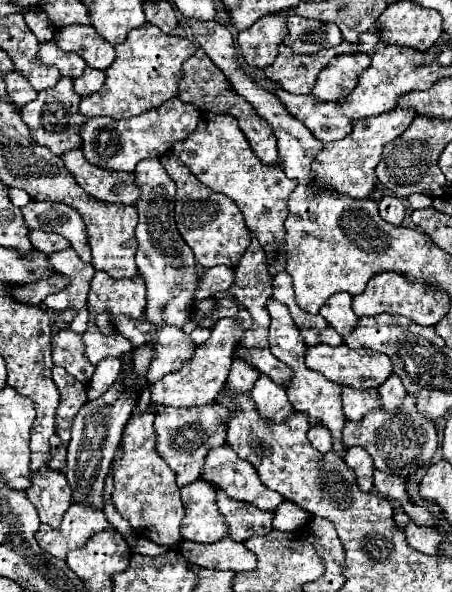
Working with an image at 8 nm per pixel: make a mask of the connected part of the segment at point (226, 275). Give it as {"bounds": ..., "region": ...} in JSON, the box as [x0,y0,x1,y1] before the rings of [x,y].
{"bounds":[195,267,233,301],"region":[[[229,267],[207,269],[199,281],[199,289],[195,293],[195,299],[199,301],[201,297],[213,297],[219,291],[227,291],[231,287],[231,283],[233,283],[233,271]]]}

